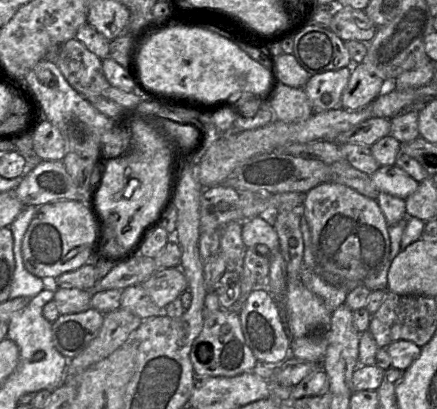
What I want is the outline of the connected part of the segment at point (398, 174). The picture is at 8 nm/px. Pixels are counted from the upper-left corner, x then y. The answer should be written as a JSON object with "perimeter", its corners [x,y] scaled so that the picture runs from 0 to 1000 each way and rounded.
{"perimeter":[[[908,403],[870,406],[851,428],[849,440],[867,469],[929,487],[945,474],[959,445]]]}

